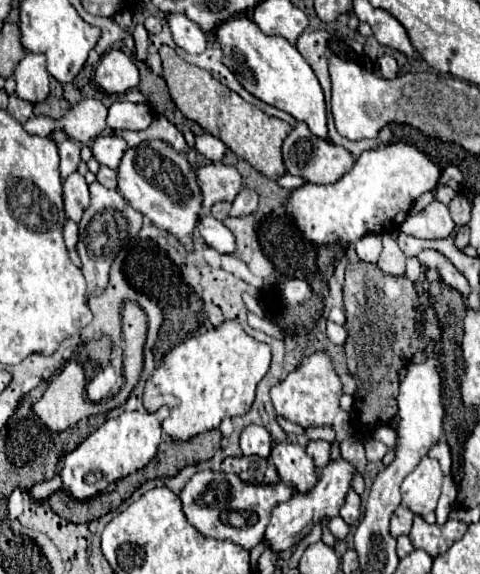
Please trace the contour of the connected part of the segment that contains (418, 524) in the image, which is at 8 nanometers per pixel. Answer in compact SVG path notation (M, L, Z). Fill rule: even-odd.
M415 515L409 539L415 549L423 549L427 551L427 555L437 557L445 555L447 549L455 543L455 539L459 537L459 529L461 529L459 521L447 521L443 527L439 527L439 525L429 525L423 521L423 517Z

